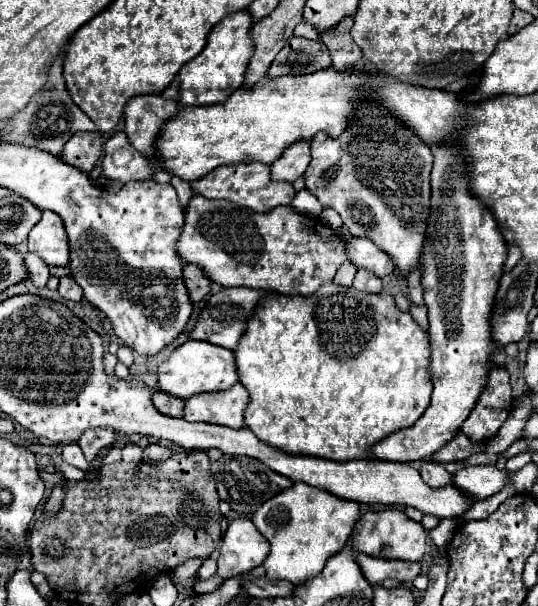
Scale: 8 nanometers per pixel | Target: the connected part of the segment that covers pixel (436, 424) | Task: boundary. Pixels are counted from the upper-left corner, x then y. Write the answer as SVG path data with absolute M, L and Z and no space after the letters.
M436 146L434 150L434 168L432 168L432 212L428 218L426 230L426 246L424 246L424 268L422 268L422 286L424 286L424 300L428 306L428 338L430 338L430 374L432 374L432 402L416 420L414 426L402 428L392 436L386 436L376 444L372 452L380 460L392 462L412 462L412 460L428 460L440 444L452 438L452 432L458 432L462 422L468 418L470 410L476 404L476 396L484 390L484 376L488 376L486 362L494 348L488 330L488 312L492 308L492 300L504 270L508 248L492 214L484 208L478 200L474 200L468 192L468 184L464 178L464 160L462 156L450 146Z

